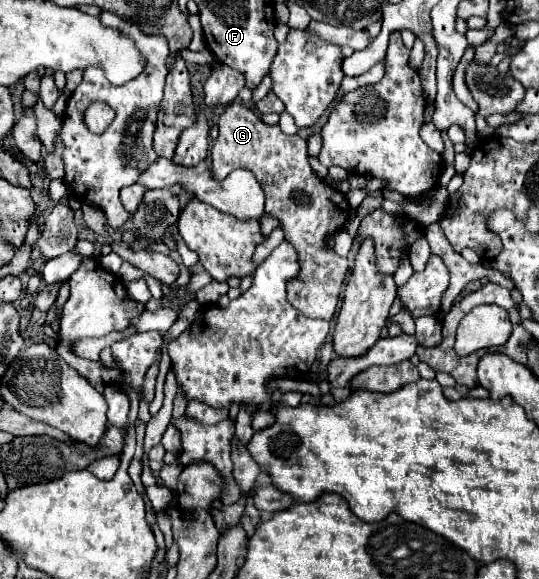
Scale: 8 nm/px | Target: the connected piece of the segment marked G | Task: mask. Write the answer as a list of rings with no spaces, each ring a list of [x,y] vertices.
[[[240,101],[230,103],[218,117],[220,133],[212,143],[212,177],[221,181],[234,169],[250,169],[266,193],[266,213],[280,219],[286,239],[296,247],[300,275],[288,281],[286,295],[300,313],[312,319],[332,319],[348,261],[334,251],[324,251],[324,239],[342,229],[348,219],[344,193],[326,185],[310,167],[306,143],[300,135],[284,135],[278,125],[266,125],[260,115]]]

